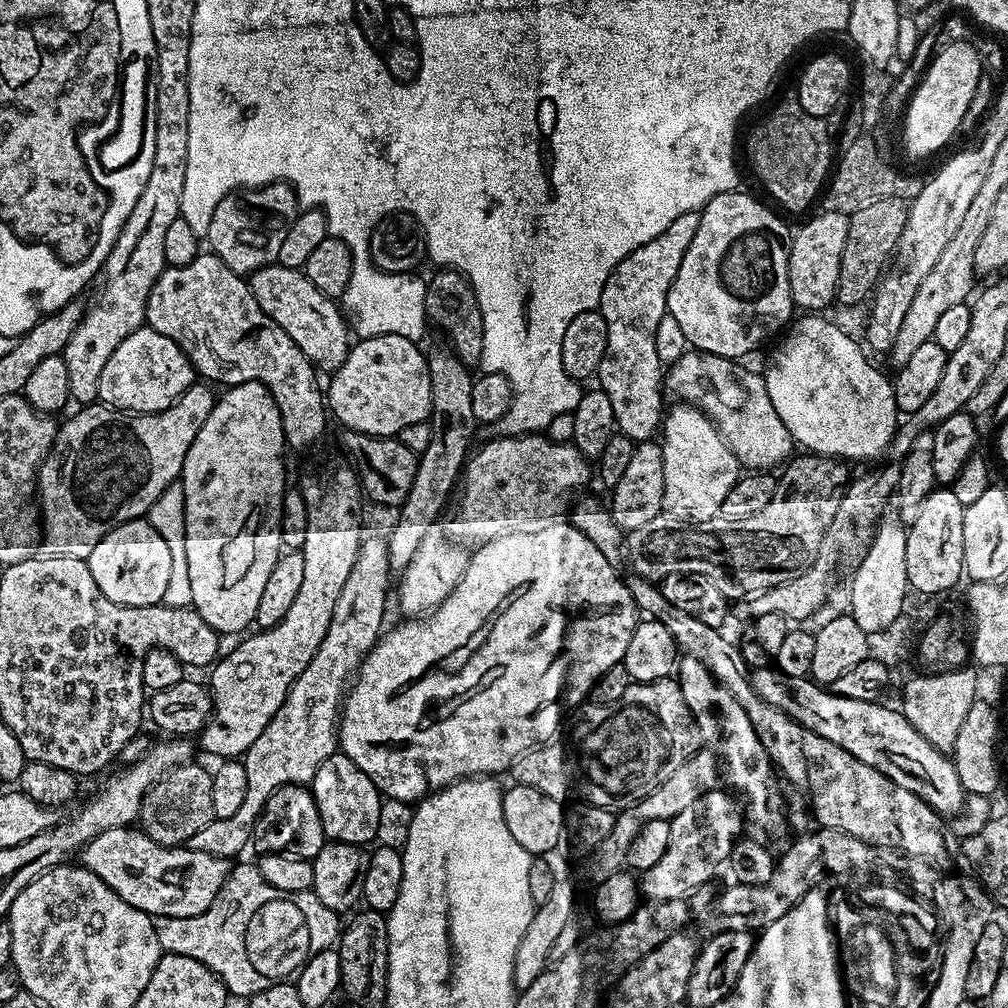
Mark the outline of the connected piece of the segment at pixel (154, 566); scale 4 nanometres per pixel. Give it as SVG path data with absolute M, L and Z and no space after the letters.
M147 519L131 520L122 526L118 526L98 546L94 546L94 554L88 556L90 574L94 574L94 582L98 582L98 590L106 594L114 602L122 606L150 606L151 604L161 603L166 594L166 586L170 586L170 549L166 542L162 542L162 534L154 530L154 526L148 524Z

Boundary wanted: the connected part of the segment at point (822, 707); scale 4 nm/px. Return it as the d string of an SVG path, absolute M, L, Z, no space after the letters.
M775 666L755 669L750 676L752 689L770 706L782 710L814 734L842 746L858 762L886 774L898 786L906 786L922 798L941 817L952 818L963 809L966 793L960 784L958 770L945 753L933 748L905 718L903 711L887 708L884 702L839 696L825 685L804 677L791 677Z

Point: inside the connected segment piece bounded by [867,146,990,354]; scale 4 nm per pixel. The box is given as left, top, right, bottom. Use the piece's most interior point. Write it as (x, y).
(938, 209)

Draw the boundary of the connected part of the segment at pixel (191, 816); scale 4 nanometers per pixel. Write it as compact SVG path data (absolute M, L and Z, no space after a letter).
M193 762L170 769L145 794L138 824L146 835L154 838L154 842L167 848L181 847L215 819L214 801L211 800L212 772L198 764Z

